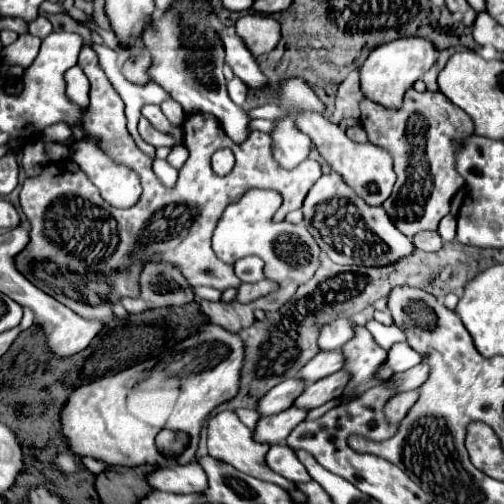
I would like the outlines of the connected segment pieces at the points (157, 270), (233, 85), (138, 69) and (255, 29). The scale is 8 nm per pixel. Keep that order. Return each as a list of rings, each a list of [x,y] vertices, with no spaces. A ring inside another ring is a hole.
[[[151,262],[145,264],[141,272],[141,296],[121,298],[121,304],[131,314],[139,314],[157,306],[185,306],[193,300],[193,288],[187,286],[177,268],[163,262]]]
[[[237,76],[233,80],[227,82],[227,92],[229,92],[229,98],[237,104],[237,106],[243,106],[245,104],[245,98],[247,98],[247,86],[243,80],[239,80]]]
[[[141,54],[141,56],[135,56],[135,58],[129,58],[125,64],[123,64],[123,74],[127,80],[131,82],[137,82],[137,84],[145,84],[149,80],[147,76],[147,68],[151,64],[151,56],[149,54]]]
[[[247,14],[239,18],[235,24],[235,30],[253,56],[271,52],[281,38],[279,22],[275,22],[273,18],[259,16],[259,14]]]

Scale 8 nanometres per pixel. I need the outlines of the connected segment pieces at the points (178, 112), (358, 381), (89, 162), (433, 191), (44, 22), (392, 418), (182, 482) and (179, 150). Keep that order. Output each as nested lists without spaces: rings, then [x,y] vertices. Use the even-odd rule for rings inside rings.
[[[165,100],[165,102],[161,104],[161,112],[163,112],[173,124],[181,124],[183,110],[181,110],[181,106],[179,106],[177,102],[173,102],[173,100]]]
[[[355,326],[353,338],[341,348],[341,354],[345,358],[343,372],[351,376],[341,394],[343,404],[361,396],[373,386],[385,384],[385,380],[377,378],[377,372],[385,364],[387,352],[375,344],[371,334],[363,326]]]
[[[89,142],[71,144],[71,160],[75,160],[89,180],[99,188],[101,196],[115,208],[129,208],[137,202],[141,190],[135,172],[115,164],[101,148]]]
[[[407,90],[401,110],[387,110],[371,100],[361,102],[361,126],[369,142],[391,152],[397,182],[383,208],[391,222],[405,234],[415,236],[421,230],[437,230],[439,220],[449,214],[453,194],[463,188],[463,178],[455,170],[455,140],[473,134],[471,118],[441,92]]]
[[[39,14],[33,22],[29,22],[29,34],[33,34],[33,36],[39,36],[39,38],[45,38],[45,36],[49,36],[51,34],[51,30],[53,30],[53,24],[49,22],[49,18],[45,16],[45,14]]]
[[[401,392],[395,394],[387,404],[385,404],[385,418],[389,418],[389,422],[401,422],[403,416],[407,414],[407,410],[415,404],[419,392]]]
[[[189,462],[185,466],[153,470],[153,474],[149,474],[149,486],[153,486],[153,490],[189,494],[205,490],[207,478],[197,462]]]
[[[180,144],[171,149],[171,152],[167,156],[166,160],[171,164],[171,166],[179,170],[185,164],[188,155],[189,153],[187,149]]]

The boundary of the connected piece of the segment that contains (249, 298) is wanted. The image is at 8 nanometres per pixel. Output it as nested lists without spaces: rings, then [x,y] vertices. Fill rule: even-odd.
[[[261,280],[261,282],[257,282],[257,284],[241,284],[241,286],[237,288],[235,300],[241,302],[241,304],[247,304],[247,302],[253,302],[253,300],[269,294],[273,288],[275,288],[275,286],[273,286],[269,280]]]

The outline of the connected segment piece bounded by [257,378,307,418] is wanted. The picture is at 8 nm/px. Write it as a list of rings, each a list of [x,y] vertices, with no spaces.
[[[291,378],[291,380],[285,380],[285,382],[273,386],[273,390],[267,390],[263,394],[263,398],[259,398],[259,402],[257,402],[259,416],[263,418],[263,416],[271,416],[271,414],[287,410],[293,404],[293,400],[305,390],[305,386],[307,384],[297,378]]]

